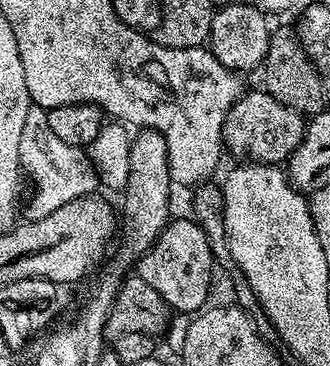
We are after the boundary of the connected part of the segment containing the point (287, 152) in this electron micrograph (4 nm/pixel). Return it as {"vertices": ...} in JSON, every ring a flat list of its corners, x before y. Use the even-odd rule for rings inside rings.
{"vertices":[[266,91,260,93,245,92,230,107,228,118,224,121,222,145,241,162,257,165,279,166,287,162,292,152,304,139,305,114,296,113,290,107,278,103]]}

